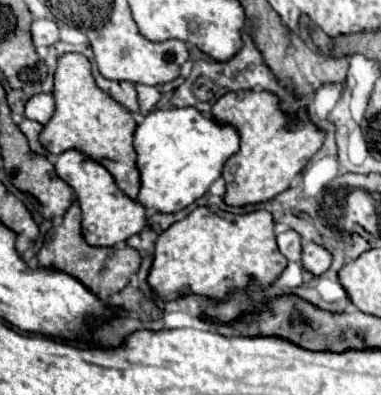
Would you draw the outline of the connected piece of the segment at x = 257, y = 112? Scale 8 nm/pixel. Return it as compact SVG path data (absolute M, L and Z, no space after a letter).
M267 90L229 92L213 104L211 116L219 122L233 124L241 134L241 150L233 154L223 168L227 182L225 202L229 206L259 204L285 192L325 140L325 132L317 128L309 116L293 128L287 114L279 108L277 94Z

